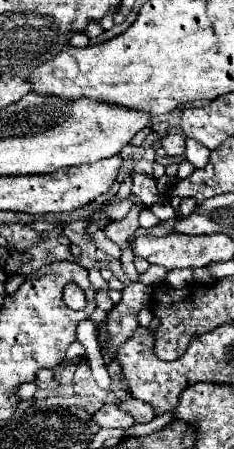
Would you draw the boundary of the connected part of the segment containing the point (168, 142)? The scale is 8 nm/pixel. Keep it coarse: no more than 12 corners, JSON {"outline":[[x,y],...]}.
{"outline":[[169,132],[161,146],[167,156],[185,152],[185,136]]}

